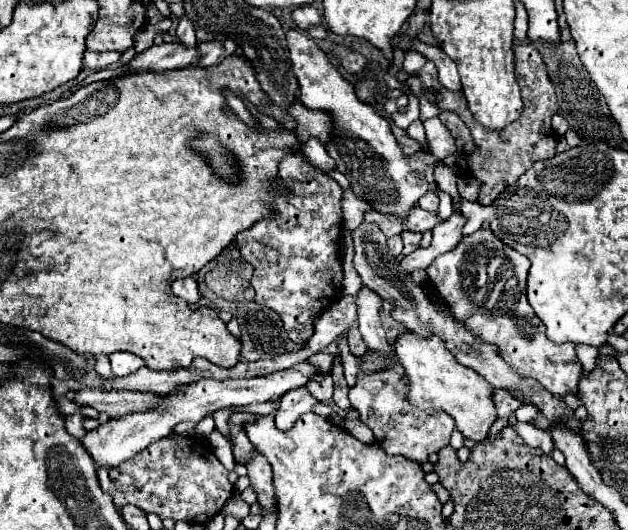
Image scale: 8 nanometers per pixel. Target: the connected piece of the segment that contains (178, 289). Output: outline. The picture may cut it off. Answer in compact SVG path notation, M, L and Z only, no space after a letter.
M187 276L183 280L175 280L175 284L171 284L171 290L175 296L183 298L185 302L193 304L197 302L201 296L199 296L199 288L197 288L197 276Z

